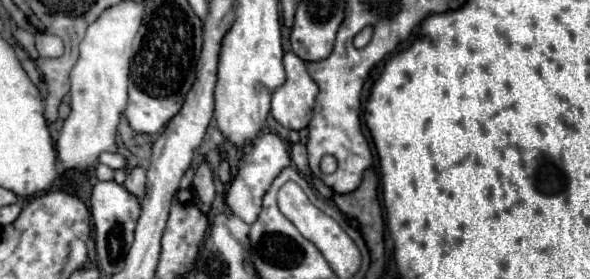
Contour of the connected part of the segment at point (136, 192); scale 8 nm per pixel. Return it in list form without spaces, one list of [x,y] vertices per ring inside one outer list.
[[[137,166],[127,174],[127,180],[125,180],[127,192],[133,194],[139,200],[143,200],[143,194],[145,194],[145,180],[147,180],[145,174],[147,174],[147,168],[145,166]]]

